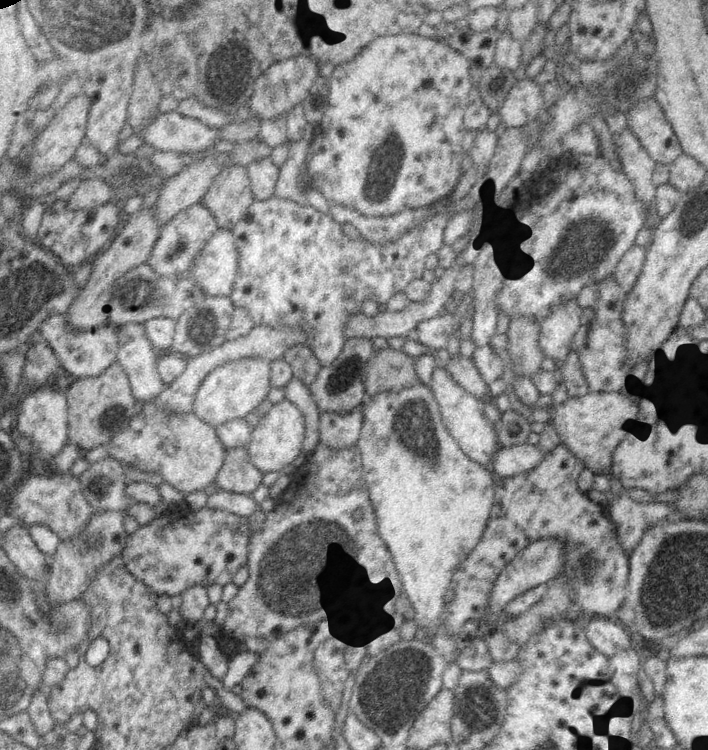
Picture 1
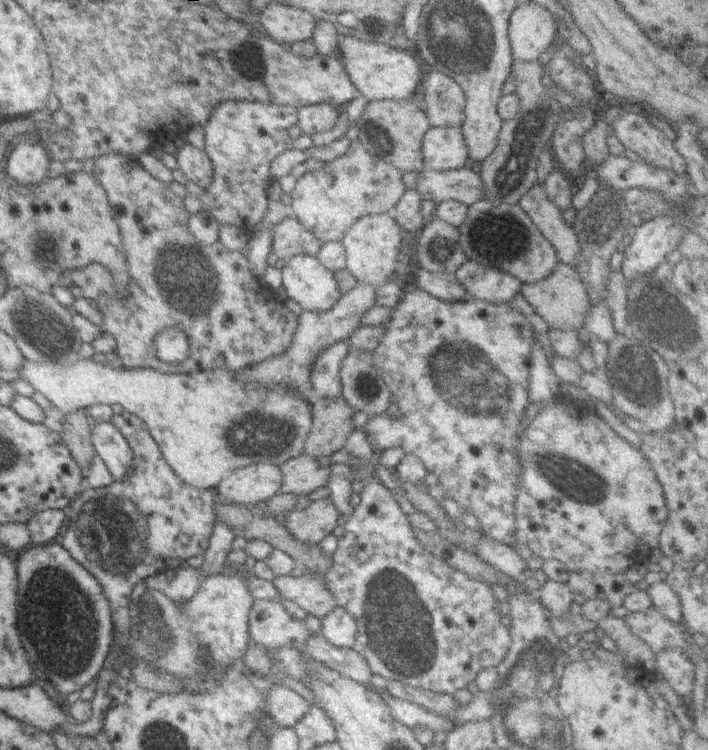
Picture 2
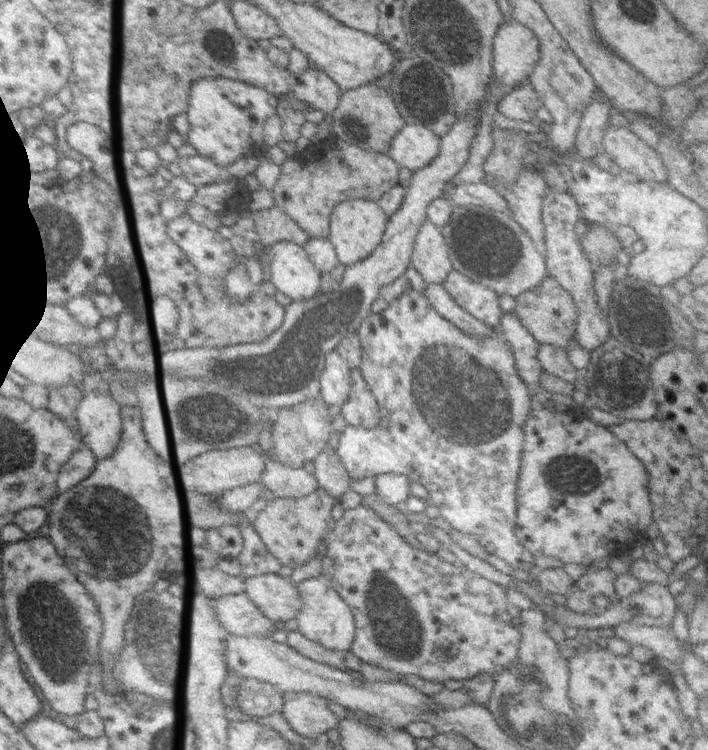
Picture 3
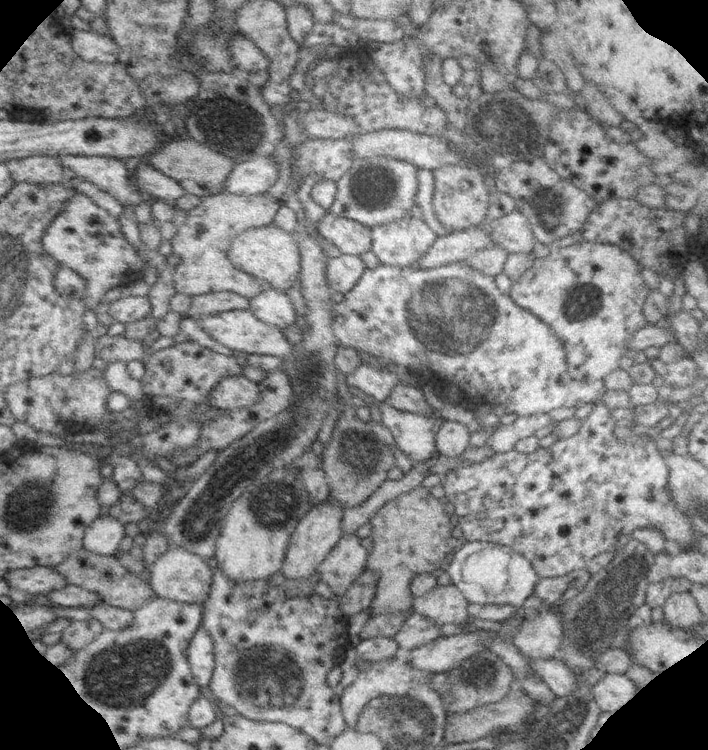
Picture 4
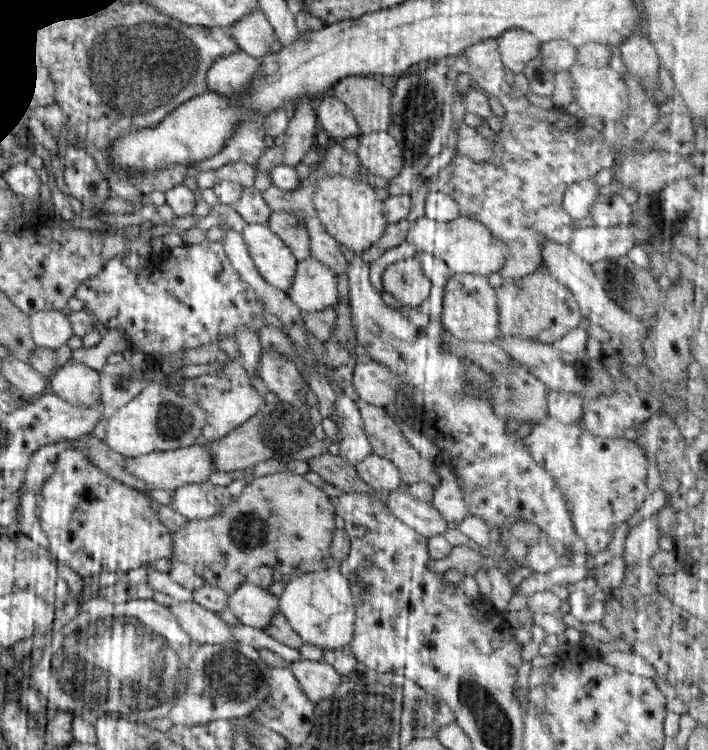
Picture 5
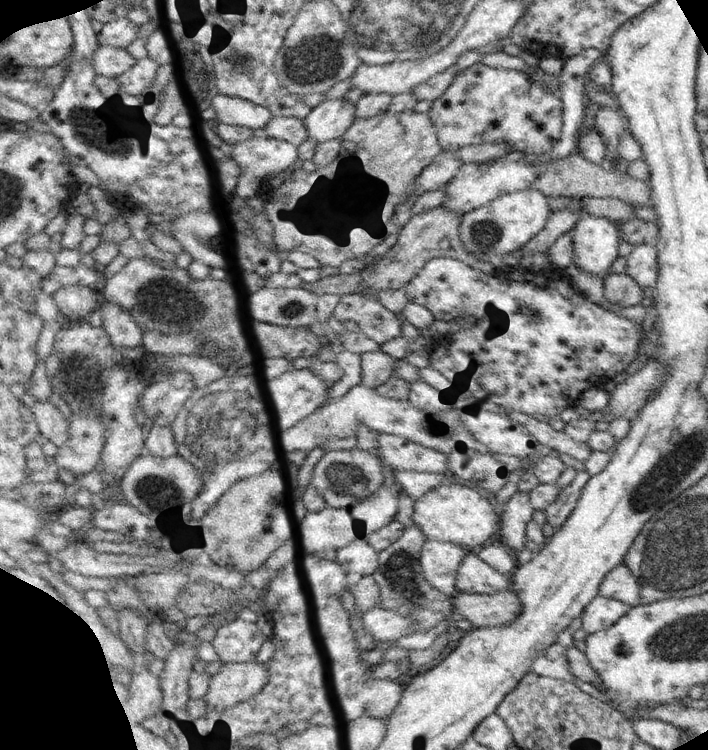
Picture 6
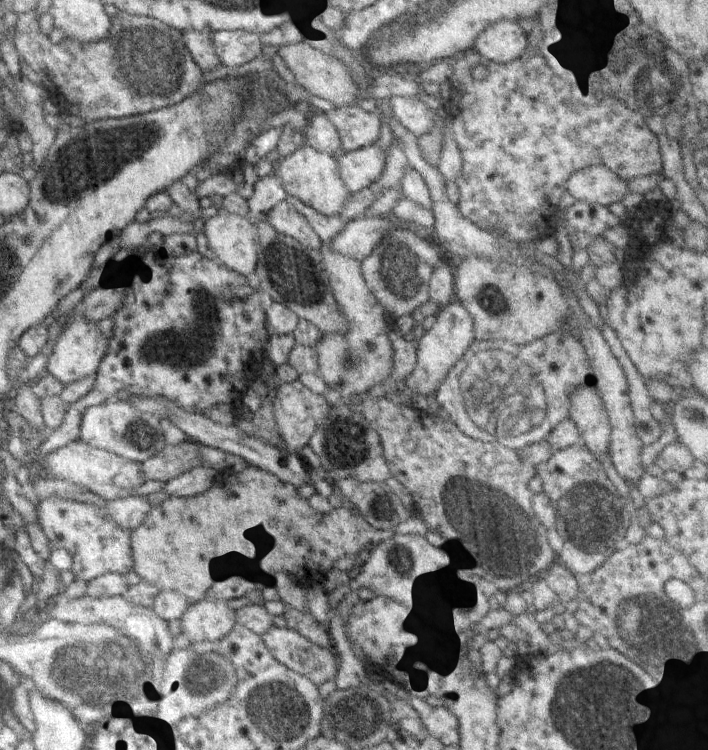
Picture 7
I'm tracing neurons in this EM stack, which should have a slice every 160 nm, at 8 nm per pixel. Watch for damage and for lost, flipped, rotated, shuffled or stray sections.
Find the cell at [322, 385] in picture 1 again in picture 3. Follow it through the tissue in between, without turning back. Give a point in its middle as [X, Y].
[362, 409]

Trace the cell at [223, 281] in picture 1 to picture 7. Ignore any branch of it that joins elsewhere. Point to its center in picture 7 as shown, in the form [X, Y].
[442, 347]

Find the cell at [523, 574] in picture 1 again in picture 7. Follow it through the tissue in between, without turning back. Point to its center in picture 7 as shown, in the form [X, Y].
[77, 354]

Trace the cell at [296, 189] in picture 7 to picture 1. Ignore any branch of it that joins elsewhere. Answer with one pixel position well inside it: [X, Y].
[232, 390]

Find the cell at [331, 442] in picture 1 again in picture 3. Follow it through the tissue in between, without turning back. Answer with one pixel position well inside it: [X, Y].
[334, 383]

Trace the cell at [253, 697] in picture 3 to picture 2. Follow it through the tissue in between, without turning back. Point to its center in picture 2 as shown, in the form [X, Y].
[286, 707]

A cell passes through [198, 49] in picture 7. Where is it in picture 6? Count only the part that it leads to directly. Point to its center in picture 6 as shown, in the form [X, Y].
[620, 582]

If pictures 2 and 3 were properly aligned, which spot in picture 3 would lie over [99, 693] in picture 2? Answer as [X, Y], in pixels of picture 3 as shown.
[110, 704]

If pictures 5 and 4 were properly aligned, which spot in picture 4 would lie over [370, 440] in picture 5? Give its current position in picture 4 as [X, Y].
[420, 426]

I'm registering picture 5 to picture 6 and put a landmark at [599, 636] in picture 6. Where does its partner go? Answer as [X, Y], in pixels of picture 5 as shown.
[258, 20]

